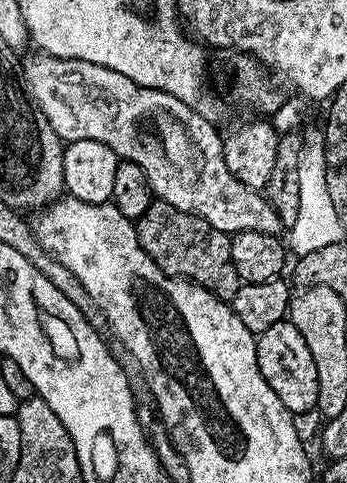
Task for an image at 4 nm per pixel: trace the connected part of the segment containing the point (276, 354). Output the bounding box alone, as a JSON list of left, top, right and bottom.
[258,319,318,414]

